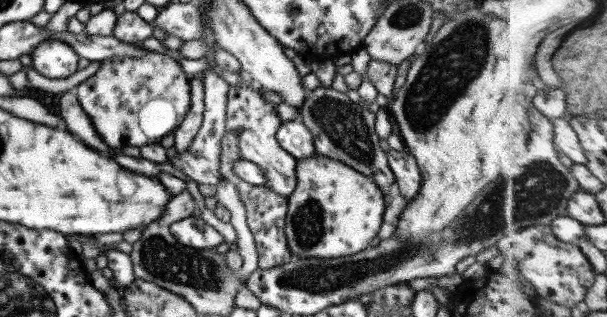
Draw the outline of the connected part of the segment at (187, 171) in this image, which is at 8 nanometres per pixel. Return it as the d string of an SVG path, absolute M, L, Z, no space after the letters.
M209 67L202 73L203 84L203 104L202 121L197 131L193 136L189 148L181 154L175 154L172 160L168 162L174 168L182 171L189 179L194 180L199 184L217 184L221 181L221 174L219 174L219 159L221 154L221 137L225 133L225 104L227 104L227 92L229 84L219 76L217 70Z

